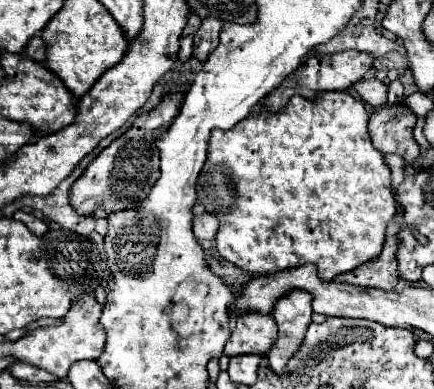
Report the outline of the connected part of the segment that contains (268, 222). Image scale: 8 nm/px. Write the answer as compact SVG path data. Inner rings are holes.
M326 91L318 95L316 101L308 101L300 95L294 95L294 99L290 99L282 111L262 113L258 117L250 115L230 131L214 129L208 141L208 159L196 183L196 195L198 195L198 201L206 207L206 211L216 213L220 219L220 229L216 233L216 249L222 259L234 263L236 267L242 267L248 273L260 273L260 275L274 275L298 265L314 263L320 271L320 279L332 281L336 275L352 271L354 267L360 267L362 263L376 259L380 255L384 245L384 235L386 235L386 223L394 219L394 215L398 215L398 201L394 197L390 175L392 173L384 159L384 153L378 153L378 149L372 145L370 131L368 131L368 113L364 109L364 103L360 99L354 99L346 91ZM222 191L226 191L228 197L222 199Z

